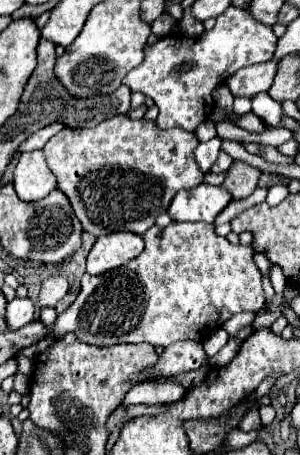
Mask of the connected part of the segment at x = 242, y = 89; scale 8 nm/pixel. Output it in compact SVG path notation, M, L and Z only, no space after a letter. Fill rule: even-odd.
M270 59L266 63L256 63L250 67L244 67L240 71L236 71L226 85L230 87L232 95L244 95L244 97L252 97L260 91L268 91L272 81L274 81L274 73L278 67L278 59Z

